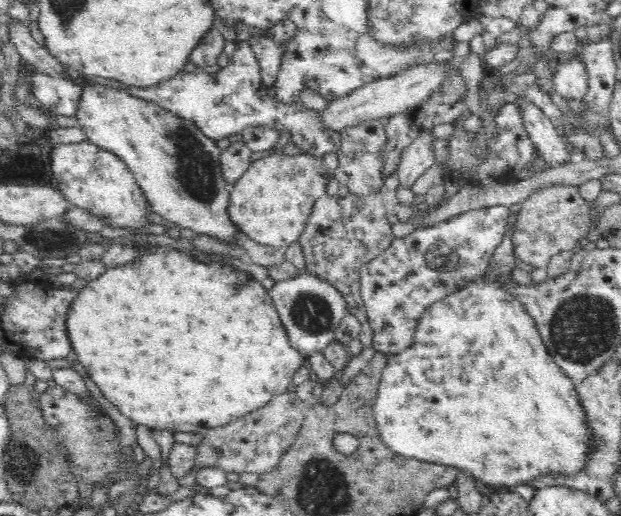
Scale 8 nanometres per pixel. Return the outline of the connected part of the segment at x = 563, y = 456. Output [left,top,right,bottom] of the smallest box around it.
[370,268,590,487]

